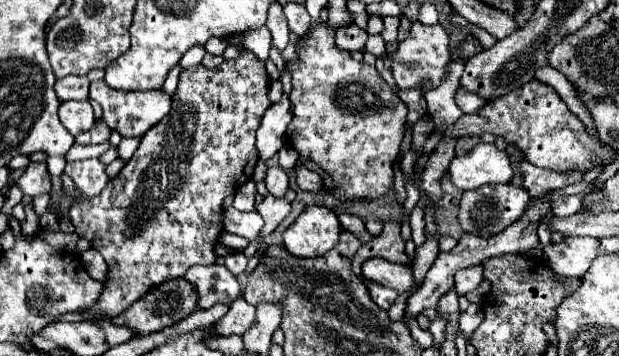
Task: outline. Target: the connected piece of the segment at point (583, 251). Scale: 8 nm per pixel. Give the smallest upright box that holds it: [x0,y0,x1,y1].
[543,237,598,277]

